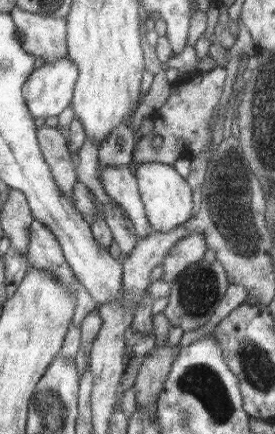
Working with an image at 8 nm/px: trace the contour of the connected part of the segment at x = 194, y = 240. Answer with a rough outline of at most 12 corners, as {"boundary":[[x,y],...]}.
{"boundary":[[193,230],[165,260],[167,284],[205,258],[205,232]]}

